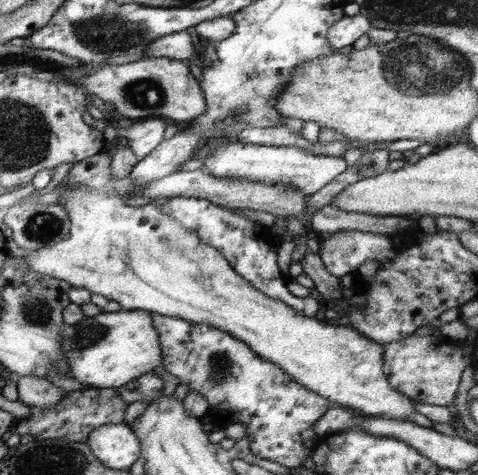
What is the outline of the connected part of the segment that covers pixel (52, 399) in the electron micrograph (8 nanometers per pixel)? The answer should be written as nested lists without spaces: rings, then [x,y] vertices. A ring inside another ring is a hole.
[[[20,377],[16,382],[18,389],[18,400],[30,407],[41,409],[53,409],[67,394],[68,391],[53,385],[53,382],[43,377]]]

